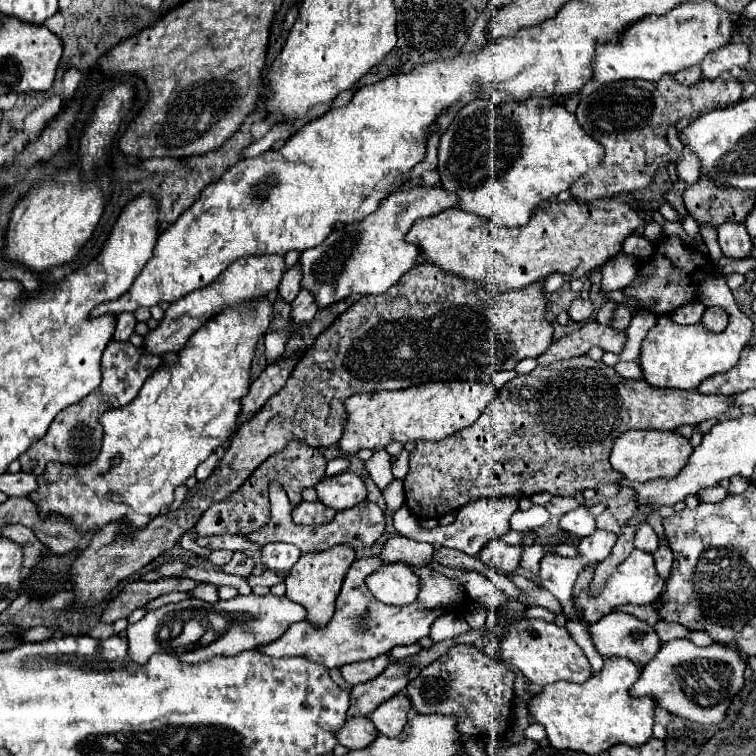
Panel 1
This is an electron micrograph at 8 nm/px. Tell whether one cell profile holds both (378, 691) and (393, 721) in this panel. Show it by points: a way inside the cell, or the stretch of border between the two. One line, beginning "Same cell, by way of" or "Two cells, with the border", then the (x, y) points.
Two cells, with the border (369, 717), (380, 704), (400, 693)

